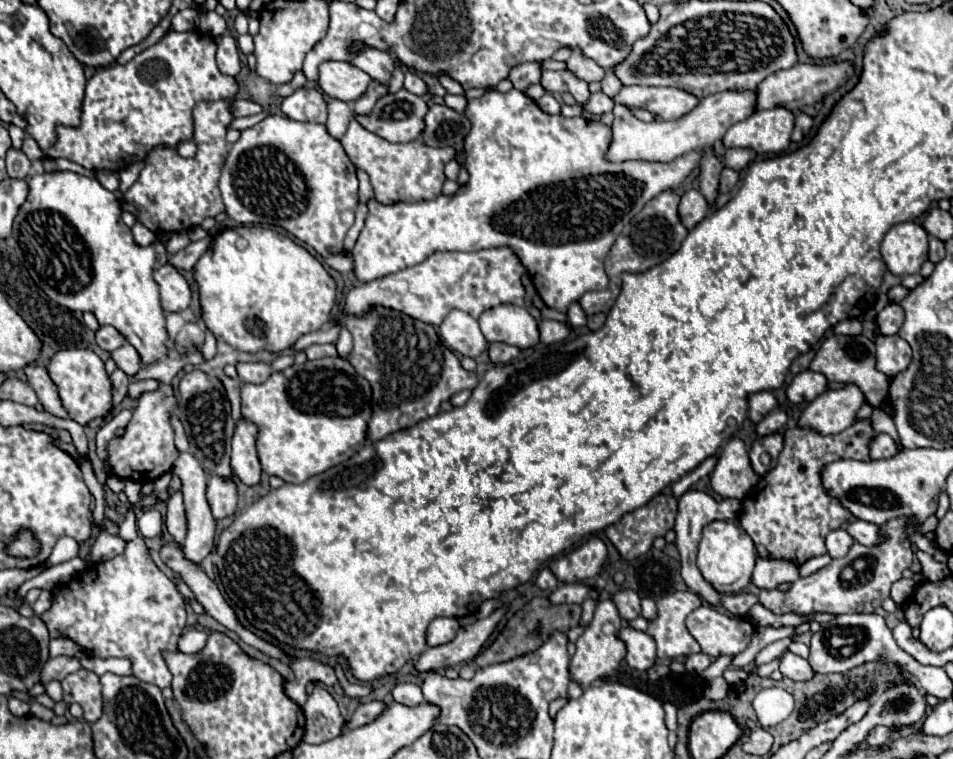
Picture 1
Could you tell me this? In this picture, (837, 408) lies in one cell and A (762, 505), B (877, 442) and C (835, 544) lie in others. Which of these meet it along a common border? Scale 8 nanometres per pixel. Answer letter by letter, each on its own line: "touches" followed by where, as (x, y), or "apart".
A: touches (819, 433)
B: apart
C: apart

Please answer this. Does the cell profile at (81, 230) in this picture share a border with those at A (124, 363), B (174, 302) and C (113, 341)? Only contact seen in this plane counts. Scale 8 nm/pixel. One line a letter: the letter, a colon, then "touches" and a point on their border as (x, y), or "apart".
A: touches (136, 352)
B: touches (158, 290)
C: touches (116, 329)

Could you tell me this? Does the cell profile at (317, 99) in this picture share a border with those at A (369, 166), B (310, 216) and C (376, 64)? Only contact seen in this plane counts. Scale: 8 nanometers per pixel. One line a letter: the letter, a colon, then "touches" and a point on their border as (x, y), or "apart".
A: apart
B: touches (300, 120)
C: apart

